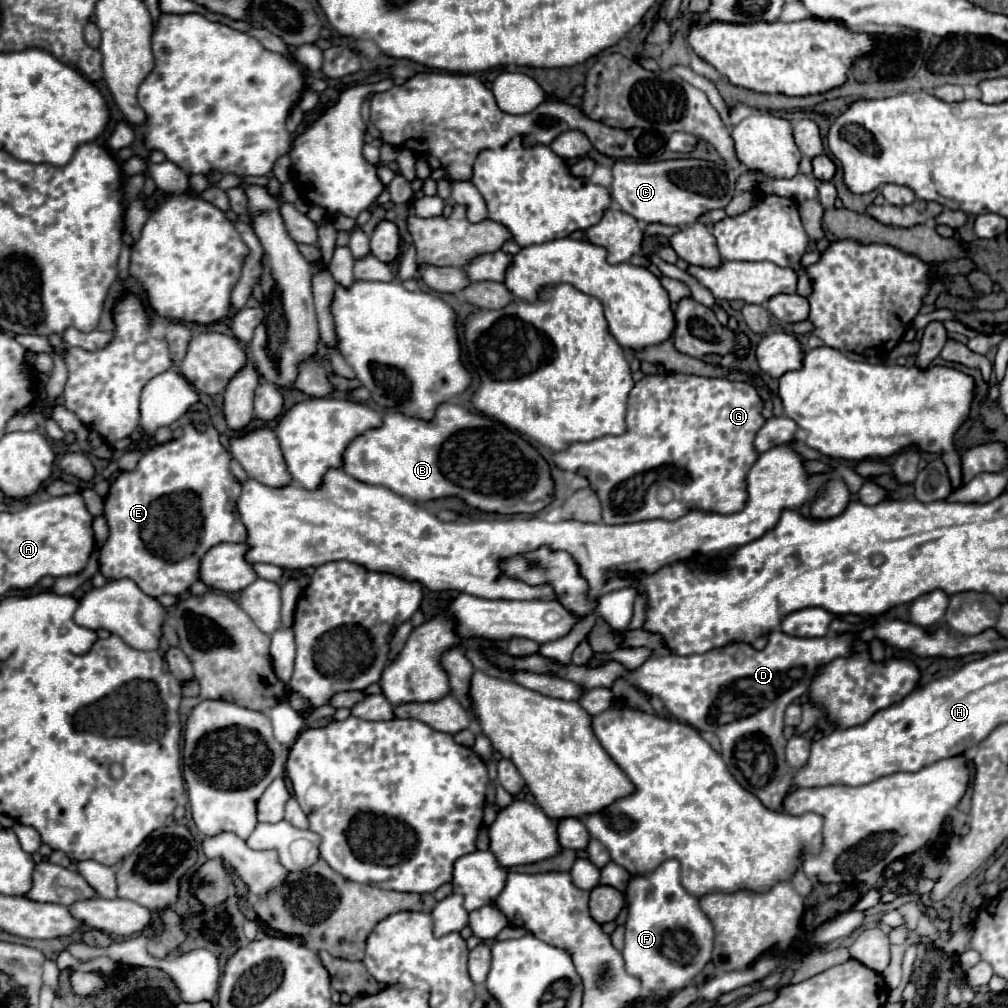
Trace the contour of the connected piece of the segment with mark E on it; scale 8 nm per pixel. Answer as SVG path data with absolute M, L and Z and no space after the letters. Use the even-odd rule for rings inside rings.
M184 426L184 434L178 440L146 448L144 442L138 444L144 450L136 470L120 472L116 482L110 486L104 504L104 516L110 526L110 536L100 552L100 574L112 582L120 578L132 578L146 594L182 594L198 580L198 558L210 550L210 546L222 542L246 542L246 526L234 510L234 498L238 498L240 482L230 472L230 452L220 444L214 426L206 432L198 432L194 426ZM172 494L172 500L158 500Z

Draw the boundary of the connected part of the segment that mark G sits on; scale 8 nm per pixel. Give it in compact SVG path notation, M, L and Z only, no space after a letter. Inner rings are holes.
M674 372L646 374L628 398L628 432L586 444L572 444L568 450L554 454L554 462L562 470L572 470L588 478L592 490L598 494L606 524L630 524L654 518L674 520L688 514L694 504L702 504L702 510L732 514L734 510L742 510L742 502L746 502L746 470L758 460L754 436L766 422L762 408L764 400L750 382ZM662 488L670 490L670 502L660 502Z

